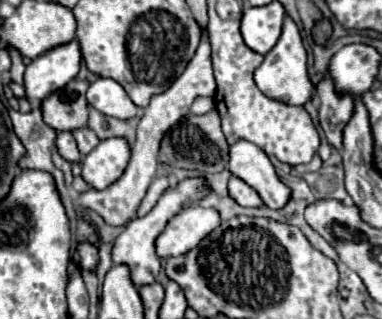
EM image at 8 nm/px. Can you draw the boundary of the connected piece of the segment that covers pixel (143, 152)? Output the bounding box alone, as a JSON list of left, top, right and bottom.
[78,27,216,227]

